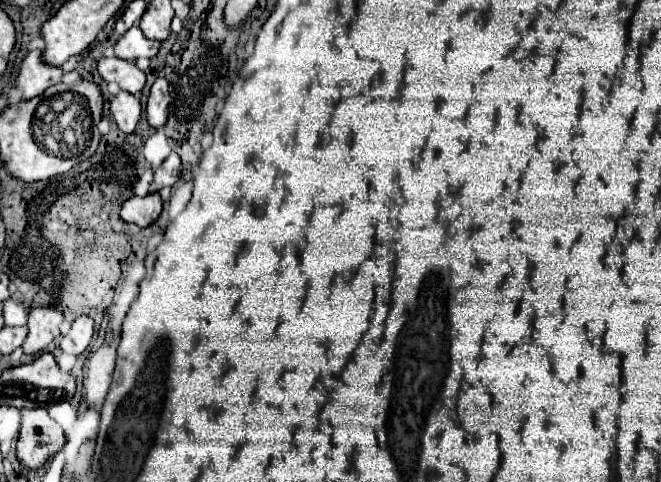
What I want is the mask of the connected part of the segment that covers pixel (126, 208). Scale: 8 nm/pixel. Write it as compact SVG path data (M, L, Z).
M157 192L143 196L143 198L133 196L123 204L121 218L129 224L137 224L137 226L145 228L159 218L161 210L163 210L163 202L161 202L161 196Z

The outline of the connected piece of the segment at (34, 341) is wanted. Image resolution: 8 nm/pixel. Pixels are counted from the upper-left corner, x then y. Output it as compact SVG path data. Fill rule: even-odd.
M37 306L29 312L29 334L23 342L25 354L37 354L43 348L47 348L53 338L57 338L59 326L63 322L63 312L55 306Z

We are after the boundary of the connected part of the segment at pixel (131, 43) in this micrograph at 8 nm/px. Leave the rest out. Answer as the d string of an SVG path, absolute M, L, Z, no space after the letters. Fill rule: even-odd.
M133 26L115 44L115 56L123 58L123 60L131 60L131 62L137 58L153 58L153 56L157 56L159 46L161 46L161 42L147 40L143 36L143 32L137 26Z

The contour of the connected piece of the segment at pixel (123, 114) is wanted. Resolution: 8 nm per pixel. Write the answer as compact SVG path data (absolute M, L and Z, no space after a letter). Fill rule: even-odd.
M119 92L111 102L111 114L113 114L113 120L117 122L119 130L125 134L131 134L141 116L139 98L129 92Z

